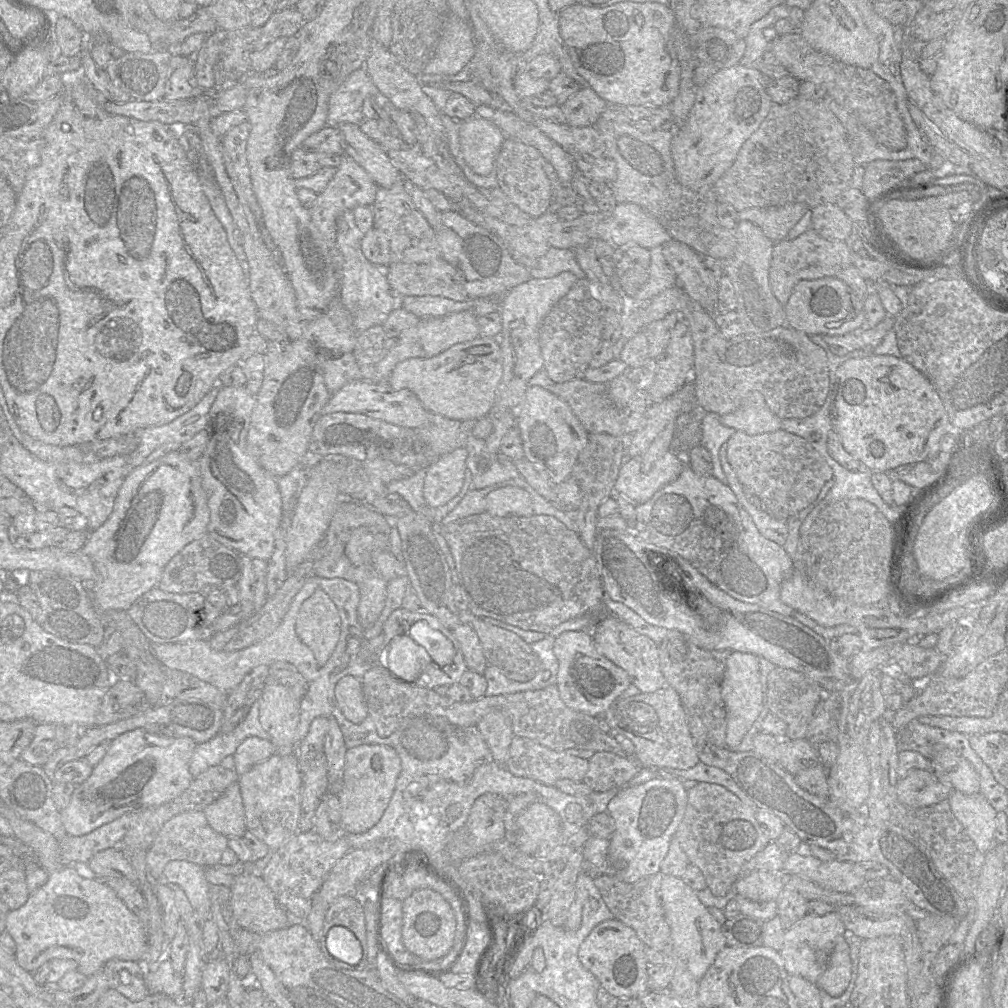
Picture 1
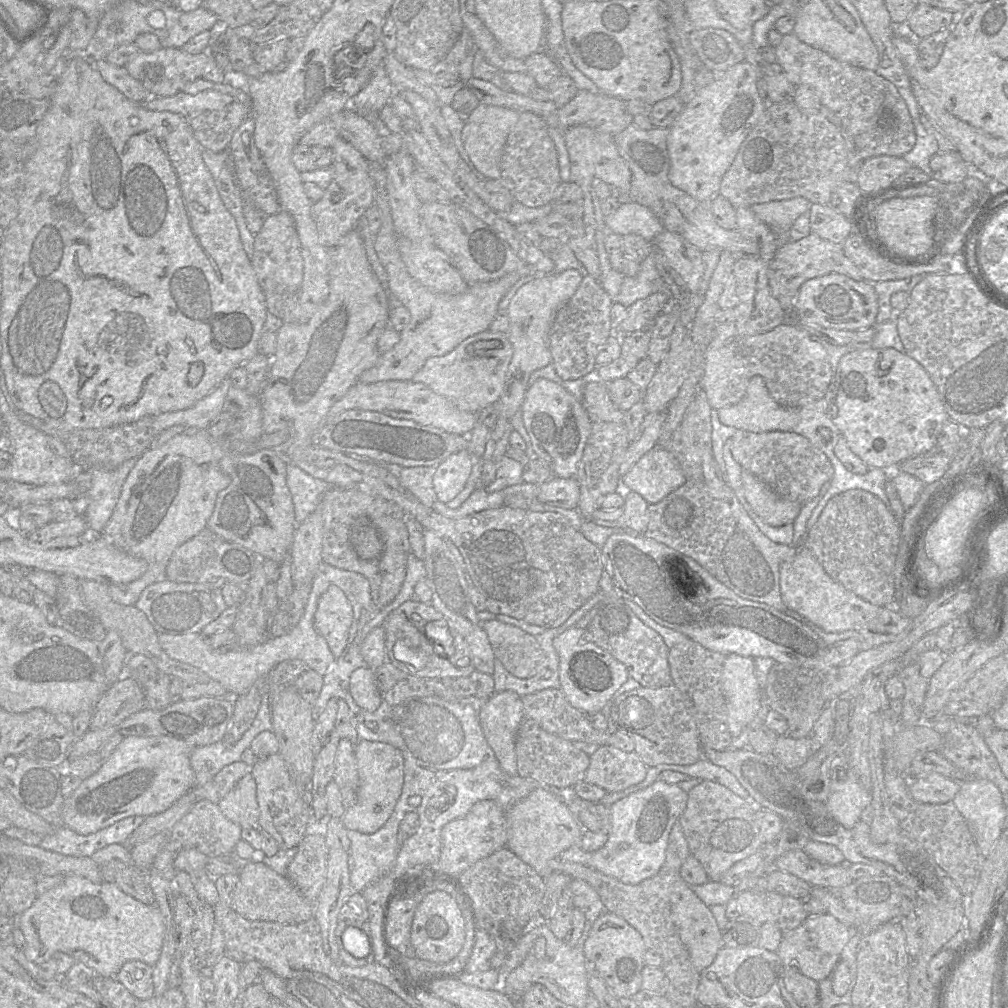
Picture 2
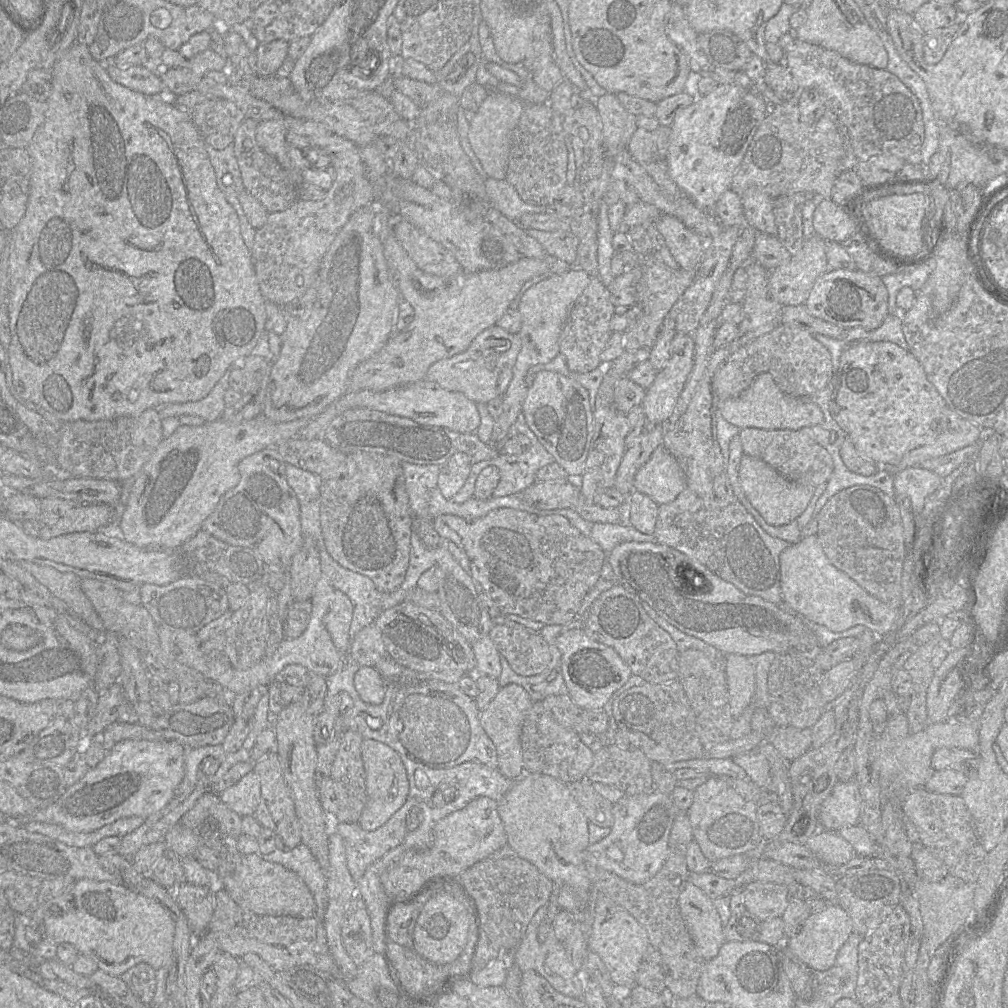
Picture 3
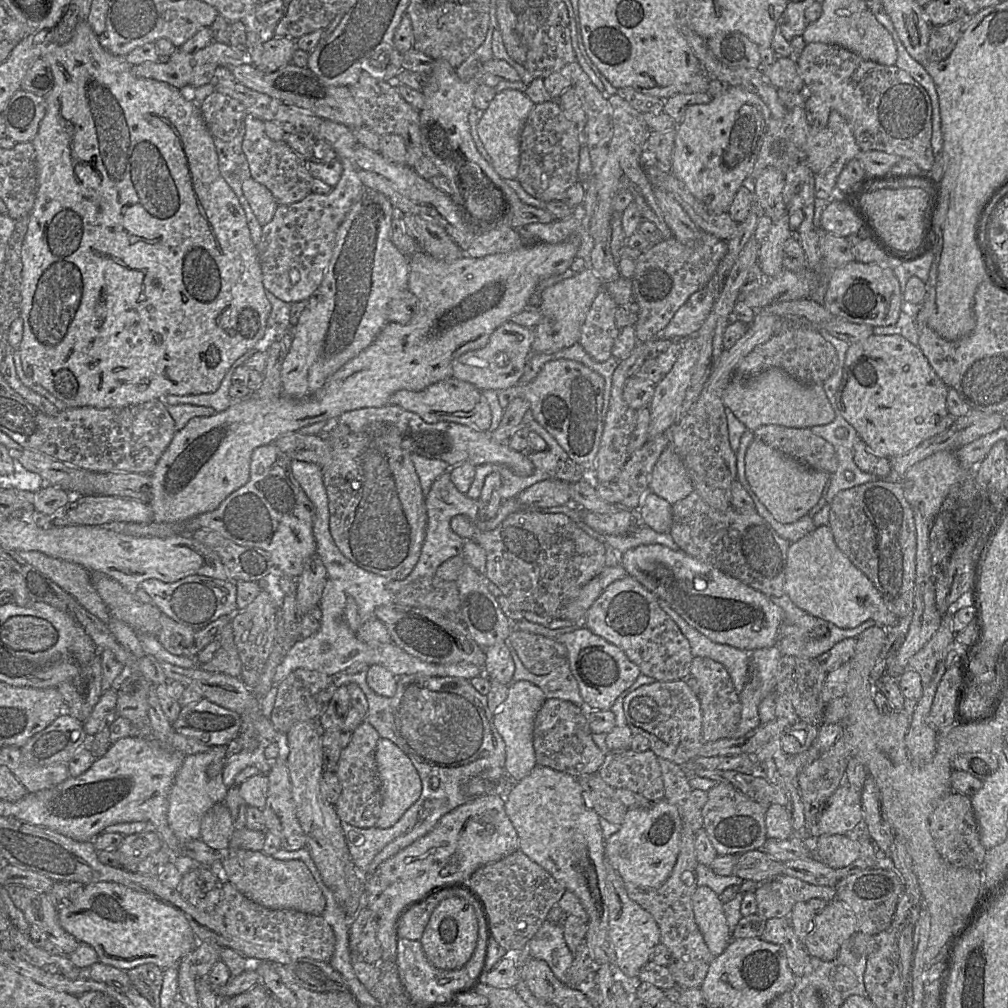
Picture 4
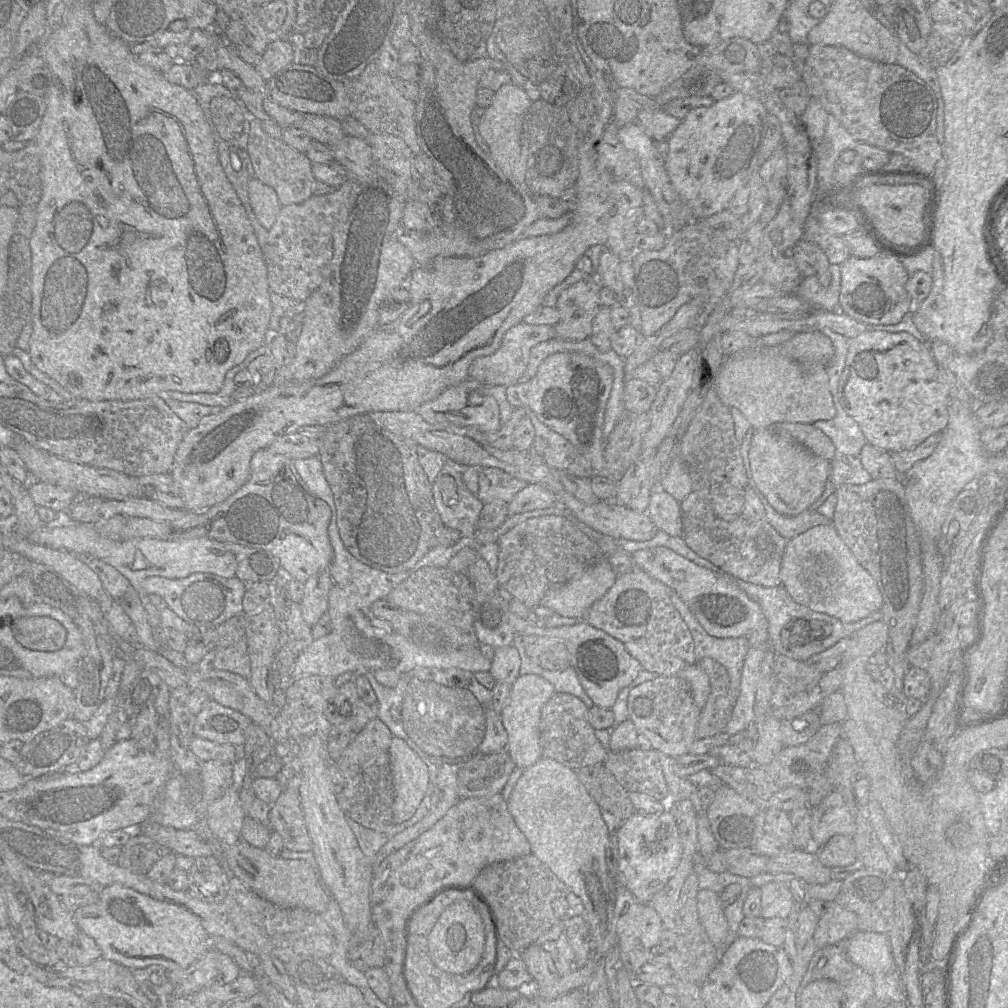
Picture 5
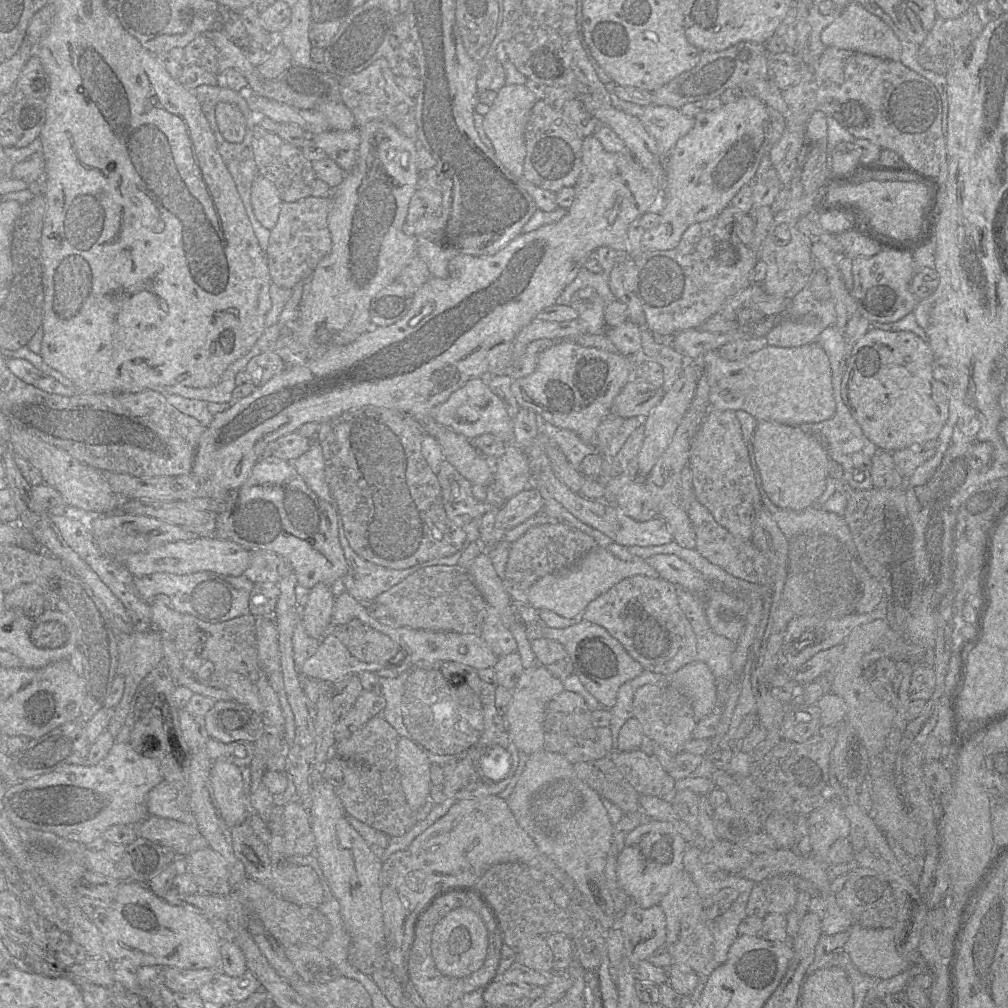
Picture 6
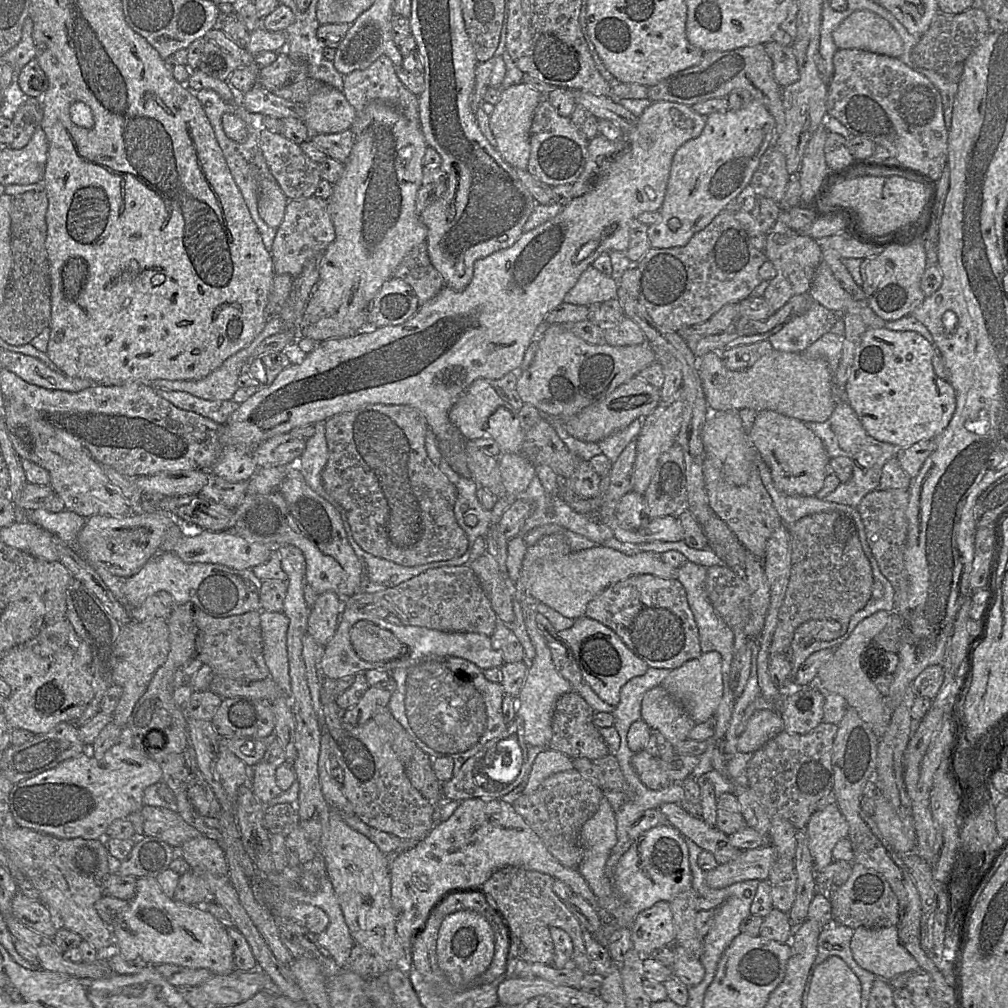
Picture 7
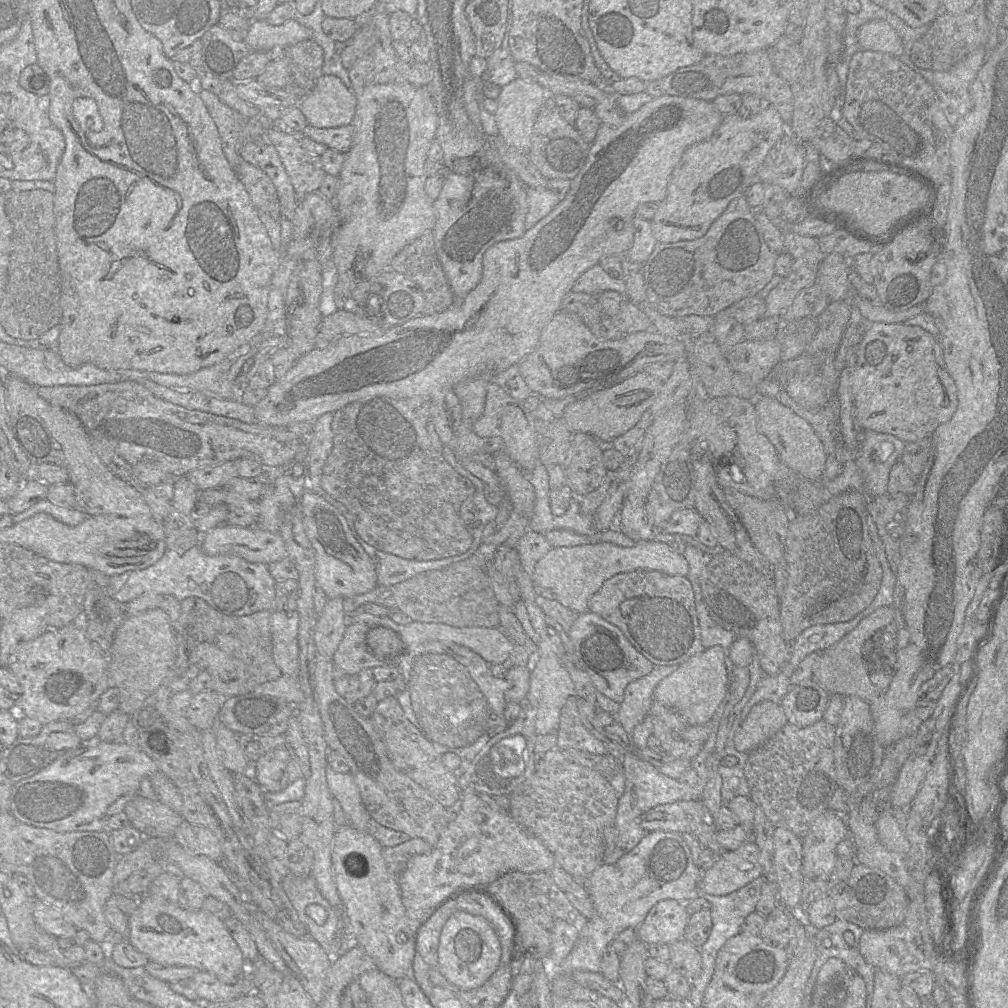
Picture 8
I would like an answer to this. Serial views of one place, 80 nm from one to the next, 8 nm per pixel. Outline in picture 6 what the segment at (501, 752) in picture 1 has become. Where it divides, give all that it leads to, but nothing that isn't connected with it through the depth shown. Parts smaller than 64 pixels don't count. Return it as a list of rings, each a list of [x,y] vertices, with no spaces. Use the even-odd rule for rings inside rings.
[[[538,664],[524,669],[511,691],[512,699],[504,715],[510,742],[518,752],[530,756],[543,748],[545,709],[548,702],[562,691],[564,691],[562,680],[553,676],[544,666]]]

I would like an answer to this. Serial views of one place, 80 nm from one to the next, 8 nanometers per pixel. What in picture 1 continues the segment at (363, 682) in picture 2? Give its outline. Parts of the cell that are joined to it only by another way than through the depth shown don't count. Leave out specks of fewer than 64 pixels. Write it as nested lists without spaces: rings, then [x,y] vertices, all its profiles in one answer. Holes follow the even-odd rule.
[[[345,676],[340,679],[334,690],[336,705],[343,715],[353,723],[360,723],[368,716],[362,683],[359,678]]]

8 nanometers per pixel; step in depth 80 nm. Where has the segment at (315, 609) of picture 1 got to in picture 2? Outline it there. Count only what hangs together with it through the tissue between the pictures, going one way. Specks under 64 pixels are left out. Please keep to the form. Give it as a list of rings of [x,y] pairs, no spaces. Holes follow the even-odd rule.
[[[331,585],[319,598],[314,614],[314,629],[327,642],[335,659],[347,644],[353,620],[352,607],[344,592]]]

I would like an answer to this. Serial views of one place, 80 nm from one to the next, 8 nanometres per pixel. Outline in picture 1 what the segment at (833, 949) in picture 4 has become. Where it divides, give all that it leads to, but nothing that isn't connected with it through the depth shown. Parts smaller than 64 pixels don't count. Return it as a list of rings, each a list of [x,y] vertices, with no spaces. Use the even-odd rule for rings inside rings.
[[[835,909],[821,916],[807,913],[784,932],[783,947],[779,952],[788,974],[797,975],[816,983],[818,978],[826,971],[831,953],[838,938],[843,936],[844,932],[845,927]]]

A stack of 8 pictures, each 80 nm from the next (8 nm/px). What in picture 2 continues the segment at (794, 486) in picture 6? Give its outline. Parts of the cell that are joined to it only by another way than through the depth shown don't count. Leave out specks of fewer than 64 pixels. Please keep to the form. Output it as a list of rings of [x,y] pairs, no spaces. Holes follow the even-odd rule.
[[[742,469],[741,477],[748,503],[765,523],[776,527],[793,523],[802,504],[779,496],[745,469]]]

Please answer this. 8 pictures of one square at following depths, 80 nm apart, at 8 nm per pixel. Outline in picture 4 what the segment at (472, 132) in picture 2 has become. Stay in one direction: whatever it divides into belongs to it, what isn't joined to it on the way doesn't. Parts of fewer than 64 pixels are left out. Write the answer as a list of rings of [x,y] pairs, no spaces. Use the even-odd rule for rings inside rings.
[[[515,89],[499,91],[477,124],[477,133],[489,154],[490,164],[504,180],[516,180],[520,163],[520,135],[533,105],[525,92]]]

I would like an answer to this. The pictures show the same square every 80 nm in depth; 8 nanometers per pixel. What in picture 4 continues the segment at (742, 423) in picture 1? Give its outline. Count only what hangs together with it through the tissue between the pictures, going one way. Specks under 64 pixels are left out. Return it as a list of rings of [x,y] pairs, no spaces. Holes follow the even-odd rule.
[[[769,368],[746,380],[731,379],[723,391],[722,401],[748,430],[766,425],[812,428],[835,418],[823,384],[805,385],[780,368]]]

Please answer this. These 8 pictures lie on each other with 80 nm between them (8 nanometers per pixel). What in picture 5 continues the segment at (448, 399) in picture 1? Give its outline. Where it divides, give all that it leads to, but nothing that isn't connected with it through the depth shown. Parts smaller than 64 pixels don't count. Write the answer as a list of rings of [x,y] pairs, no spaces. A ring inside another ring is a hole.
[[[520,322],[505,333],[500,347],[491,355],[476,358],[468,369],[468,378],[484,385],[509,386],[519,381],[526,370],[532,347],[555,337],[553,325],[532,325]]]

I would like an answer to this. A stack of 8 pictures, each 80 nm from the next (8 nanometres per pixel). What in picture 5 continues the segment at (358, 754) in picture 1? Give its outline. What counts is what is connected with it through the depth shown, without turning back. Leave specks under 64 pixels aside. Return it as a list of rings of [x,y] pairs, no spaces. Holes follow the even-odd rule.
[[[394,737],[389,747],[390,766],[395,790],[393,822],[408,821],[427,793],[428,769],[407,743]]]

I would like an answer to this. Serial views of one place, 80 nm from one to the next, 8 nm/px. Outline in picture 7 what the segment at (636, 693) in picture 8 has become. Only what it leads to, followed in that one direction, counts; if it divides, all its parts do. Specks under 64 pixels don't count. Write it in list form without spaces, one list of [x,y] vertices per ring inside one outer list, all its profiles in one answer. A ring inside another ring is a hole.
[[[648,667],[645,674],[631,678],[620,690],[620,699],[614,707],[613,726],[620,739],[627,739],[630,725],[641,719],[641,702],[643,695],[651,688],[661,685],[671,670]]]

